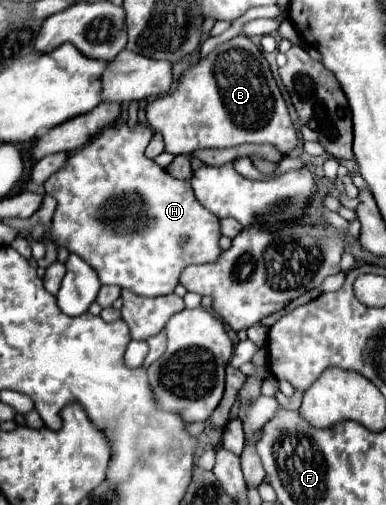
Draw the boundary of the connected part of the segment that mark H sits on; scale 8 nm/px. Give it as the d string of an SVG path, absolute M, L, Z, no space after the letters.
M113 123L105 127L89 145L69 157L67 167L45 181L45 191L57 199L53 227L49 241L77 253L99 275L101 285L119 285L143 297L169 295L179 285L179 275L187 265L211 263L221 255L219 249L219 219L207 211L193 195L187 181L173 179L155 161L145 157L145 147L151 141L151 129L137 125L129 129L127 123Z

